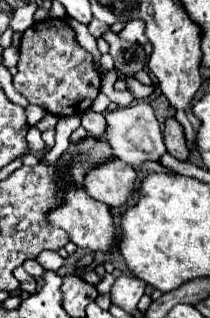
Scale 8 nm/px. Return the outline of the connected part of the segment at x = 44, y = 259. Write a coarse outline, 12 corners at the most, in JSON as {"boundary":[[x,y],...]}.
{"boundary":[[42,251],[36,261],[44,269],[58,271],[62,257],[56,251]]}

